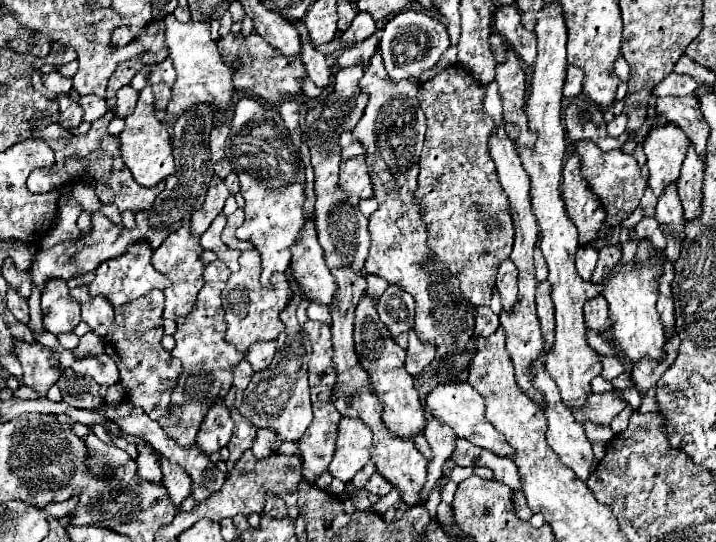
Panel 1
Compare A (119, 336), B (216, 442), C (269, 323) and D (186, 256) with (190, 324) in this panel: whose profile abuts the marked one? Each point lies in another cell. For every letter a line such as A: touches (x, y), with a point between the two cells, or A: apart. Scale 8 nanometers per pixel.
A: touches (175, 385)
B: touches (204, 416)
C: touches (225, 319)
D: touches (196, 296)

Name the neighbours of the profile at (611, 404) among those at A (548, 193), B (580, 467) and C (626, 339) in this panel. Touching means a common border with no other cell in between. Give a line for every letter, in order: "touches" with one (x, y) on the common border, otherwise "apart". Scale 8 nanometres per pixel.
A: touches (584, 404)
B: touches (575, 417)
C: apart

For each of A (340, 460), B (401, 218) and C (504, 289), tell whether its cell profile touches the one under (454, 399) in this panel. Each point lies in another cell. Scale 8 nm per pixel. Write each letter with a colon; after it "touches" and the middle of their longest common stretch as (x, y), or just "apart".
A: apart
B: touches (452, 381)
C: apart

